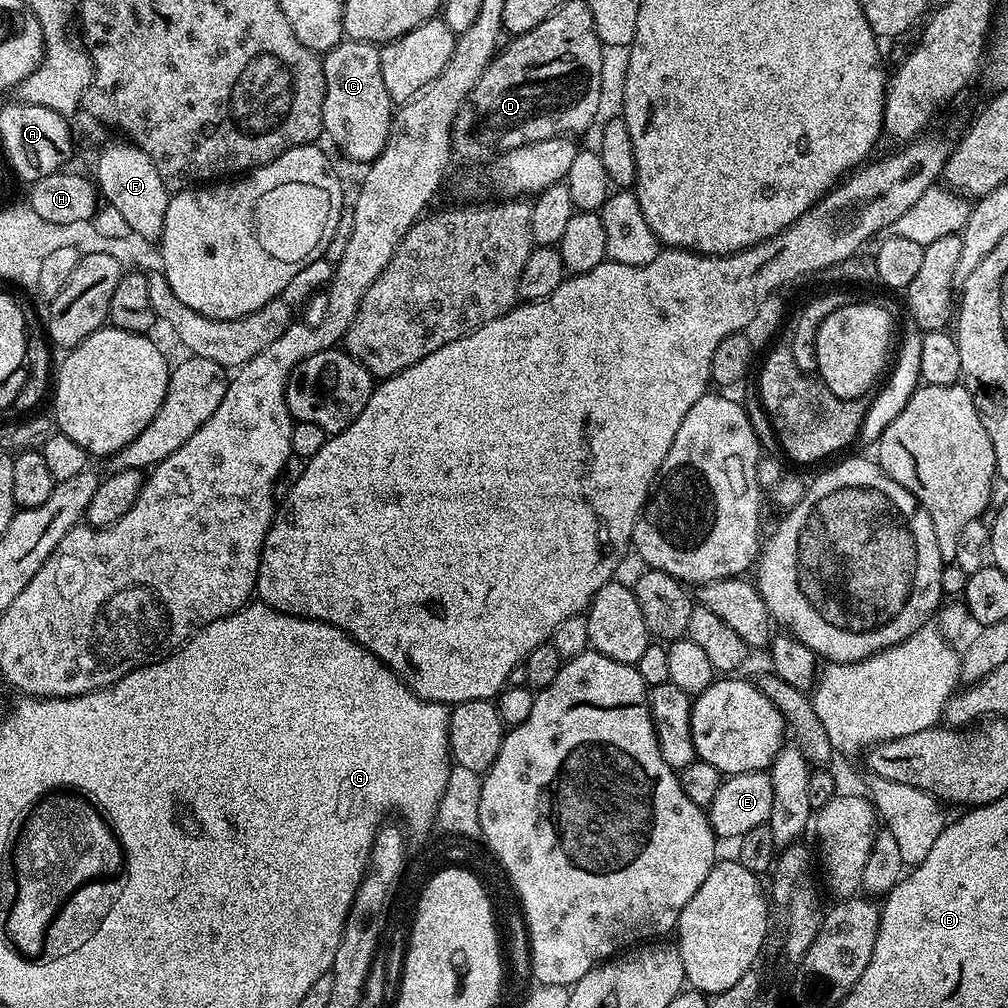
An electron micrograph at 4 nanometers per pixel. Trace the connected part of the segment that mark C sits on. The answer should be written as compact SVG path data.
M343 39L323 53L323 135L329 136L352 160L371 162L382 154L392 129L394 105L382 82L380 48L361 40Z

